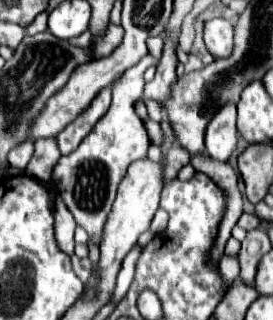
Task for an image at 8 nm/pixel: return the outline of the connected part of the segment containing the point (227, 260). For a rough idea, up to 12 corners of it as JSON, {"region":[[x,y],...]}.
{"region":[[222,256],[218,262],[224,284],[232,284],[240,276],[236,258]]}

